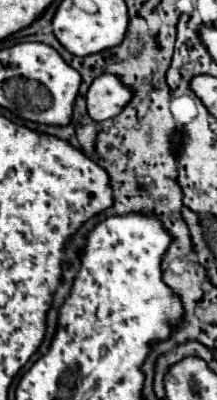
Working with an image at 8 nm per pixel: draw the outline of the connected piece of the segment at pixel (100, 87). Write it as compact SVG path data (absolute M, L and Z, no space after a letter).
M98 76L86 94L86 110L94 122L104 122L116 116L130 102L130 90L118 80L118 76Z

